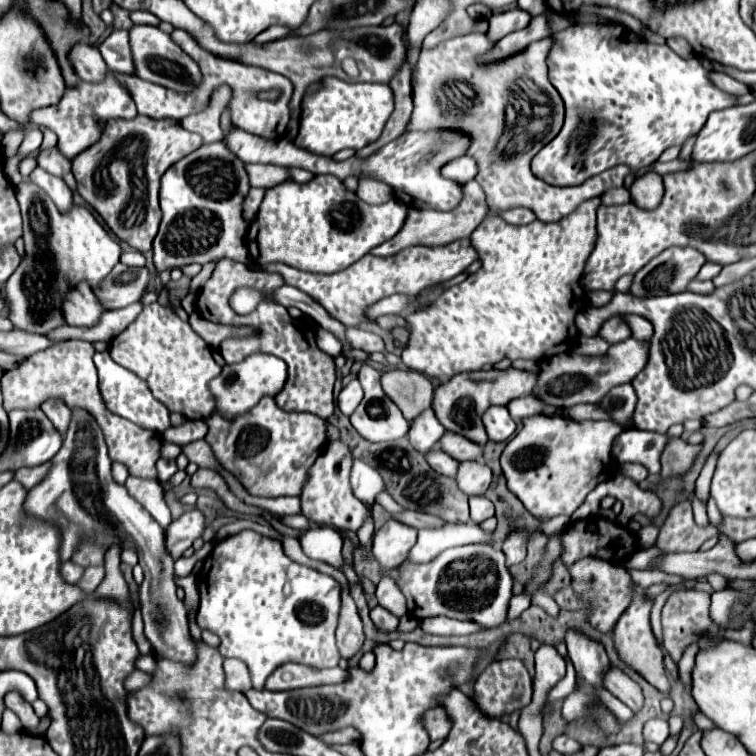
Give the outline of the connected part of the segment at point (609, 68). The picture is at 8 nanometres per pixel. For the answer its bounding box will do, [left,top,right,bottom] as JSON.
[532,24,738,186]

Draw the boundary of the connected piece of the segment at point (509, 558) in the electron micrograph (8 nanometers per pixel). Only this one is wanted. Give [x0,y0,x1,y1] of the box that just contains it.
[504,534,526,566]

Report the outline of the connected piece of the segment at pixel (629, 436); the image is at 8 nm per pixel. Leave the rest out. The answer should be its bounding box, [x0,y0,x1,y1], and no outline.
[612,428,670,474]

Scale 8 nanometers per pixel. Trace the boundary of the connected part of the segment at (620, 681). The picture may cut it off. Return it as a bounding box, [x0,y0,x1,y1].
[604,668,644,712]

